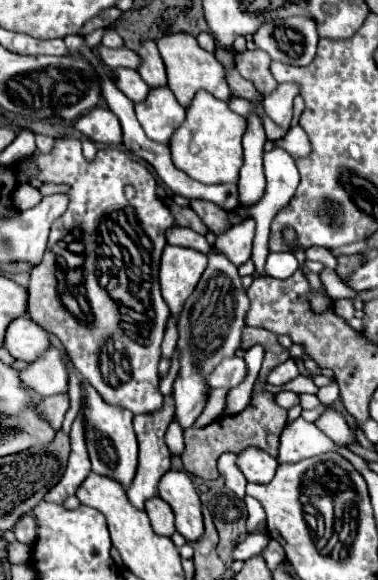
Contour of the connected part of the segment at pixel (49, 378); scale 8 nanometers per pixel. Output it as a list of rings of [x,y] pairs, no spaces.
[[[50,346],[46,356],[20,370],[18,378],[22,380],[24,388],[36,392],[42,398],[68,392],[68,366],[56,346]]]

